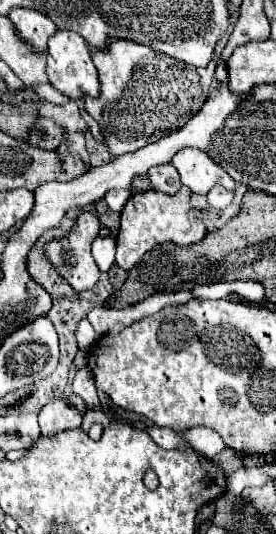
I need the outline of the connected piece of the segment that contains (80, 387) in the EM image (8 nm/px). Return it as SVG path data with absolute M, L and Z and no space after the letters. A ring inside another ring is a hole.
M79 369L77 371L75 381L73 381L73 393L79 395L85 401L89 411L101 411L103 409L103 403L97 395L95 381L93 381L93 375L91 375L89 369Z

